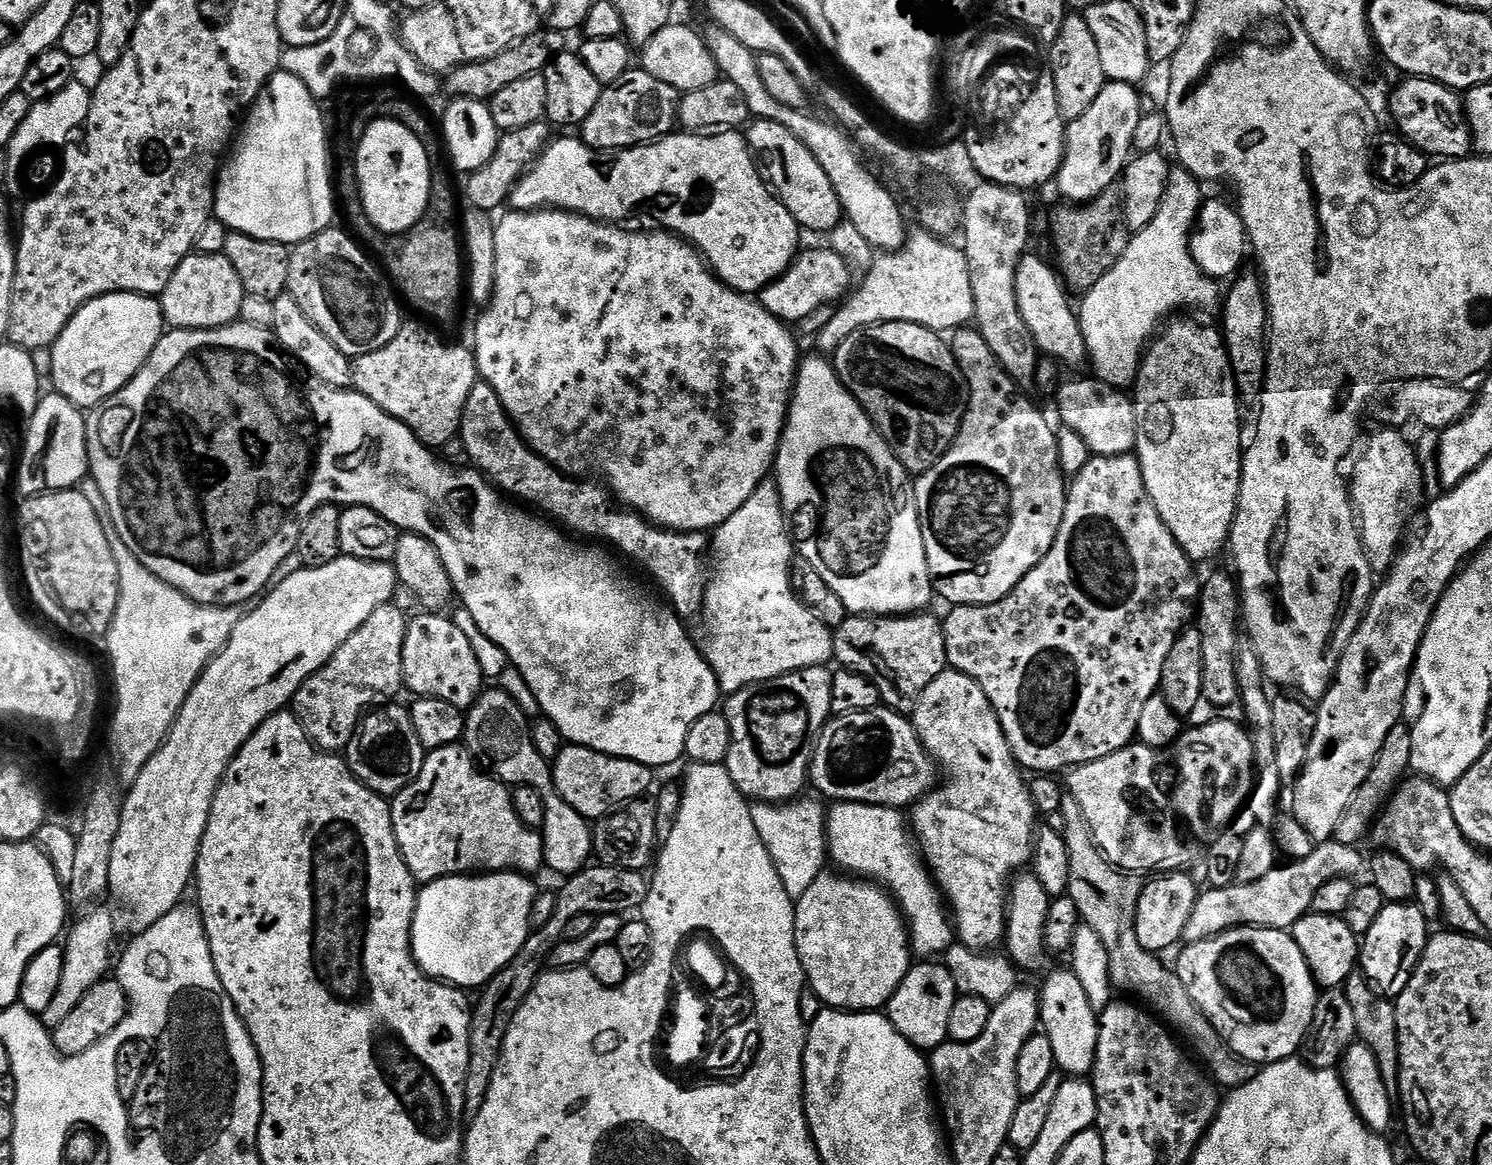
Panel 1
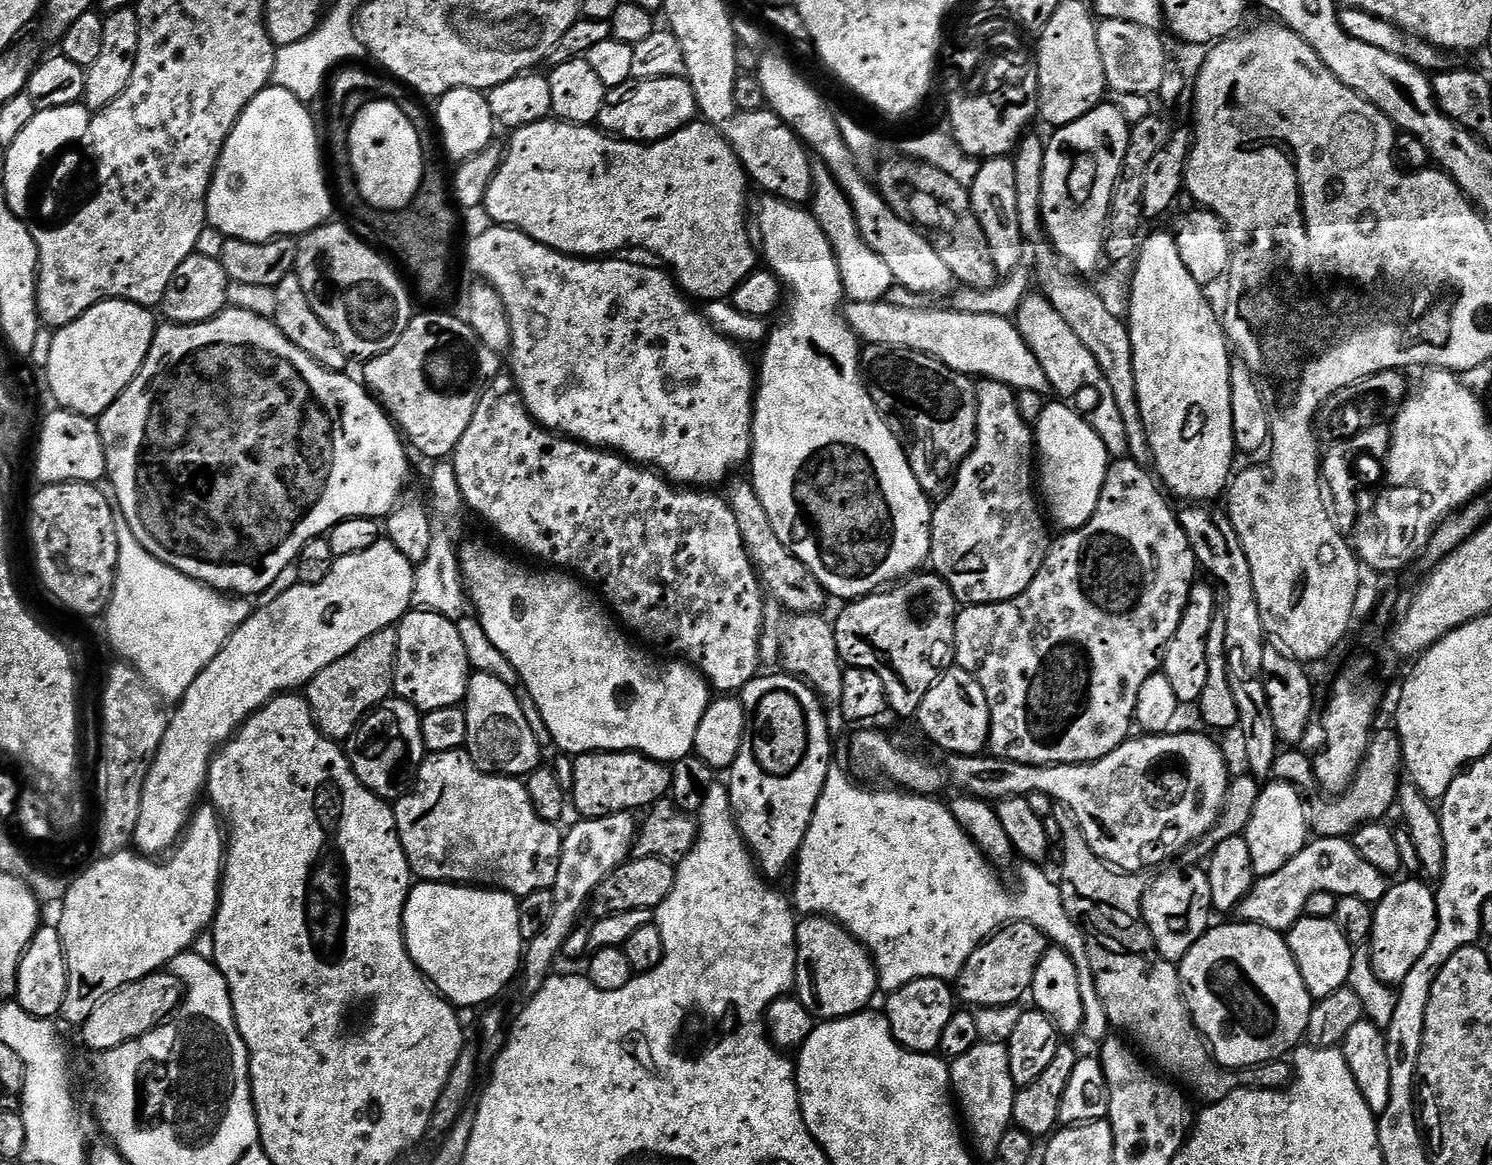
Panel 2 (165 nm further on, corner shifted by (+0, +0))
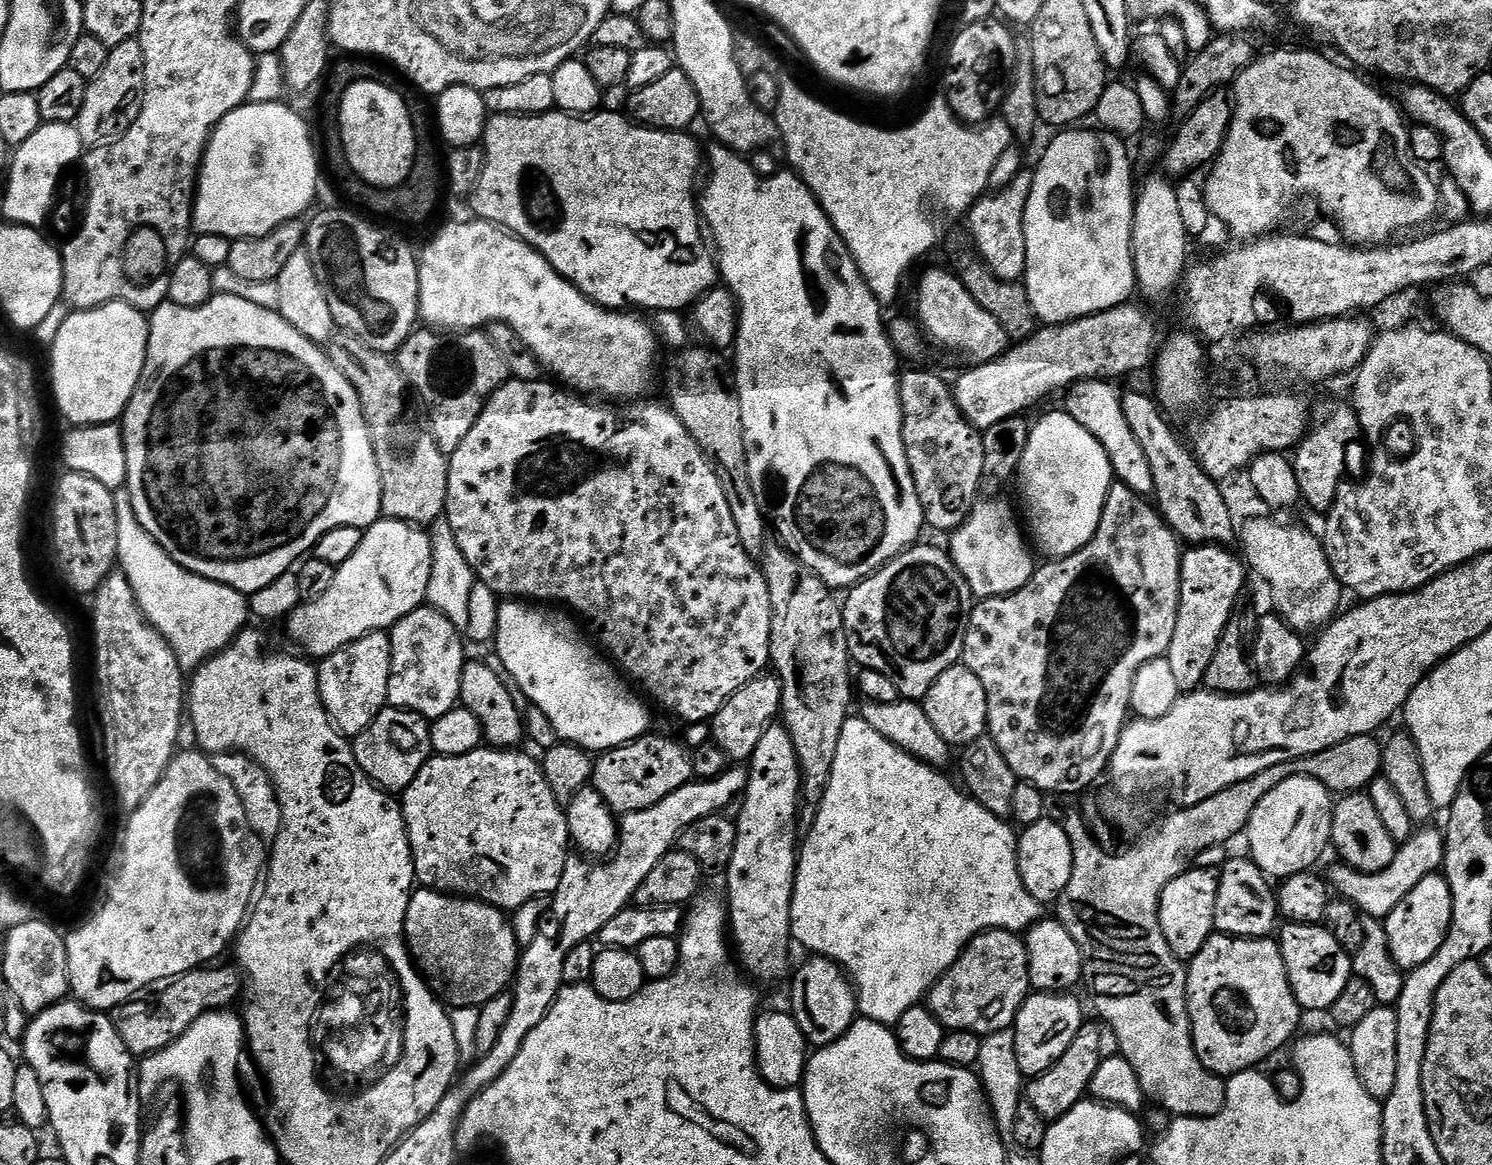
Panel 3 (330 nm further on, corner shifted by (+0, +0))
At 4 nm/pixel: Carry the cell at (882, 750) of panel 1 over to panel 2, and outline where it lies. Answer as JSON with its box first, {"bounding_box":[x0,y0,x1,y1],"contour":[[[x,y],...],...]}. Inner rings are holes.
{"bounding_box":[848,730,1230,874],"contour":[[[856,730],[852,736],[852,741],[848,744],[848,764],[851,775],[860,782],[871,782],[876,786],[891,786],[893,789],[902,792],[911,792],[914,796],[931,796],[939,797],[940,791],[947,786],[948,780],[961,793],[989,802],[999,802],[1009,800],[1015,796],[1027,797],[1030,794],[1046,794],[1056,804],[1065,804],[1070,806],[1070,810],[1074,810],[1074,818],[1078,818],[1078,822],[1084,831],[1084,837],[1090,842],[1090,850],[1094,850],[1094,854],[1105,864],[1125,873],[1125,874],[1140,874],[1143,868],[1159,869],[1160,863],[1163,860],[1168,860],[1171,856],[1179,854],[1183,848],[1188,848],[1195,845],[1209,830],[1216,824],[1216,819],[1220,817],[1220,813],[1224,810],[1224,799],[1228,793],[1230,783],[1230,775],[1228,776],[1228,764],[1224,761],[1224,752],[1211,740],[1211,735],[1200,732],[1176,732],[1171,734],[1140,734],[1135,738],[1129,738],[1116,747],[1113,752],[1106,754],[1106,758],[1101,760],[1093,760],[1090,764],[1023,764],[1022,762],[1014,762],[1006,758],[998,758],[991,754],[981,754],[979,756],[953,756],[951,754],[943,757],[944,764],[935,764],[932,760],[927,760],[924,756],[919,756],[916,752],[911,752],[908,748],[899,748],[890,737],[884,732],[864,732],[868,730]]]}

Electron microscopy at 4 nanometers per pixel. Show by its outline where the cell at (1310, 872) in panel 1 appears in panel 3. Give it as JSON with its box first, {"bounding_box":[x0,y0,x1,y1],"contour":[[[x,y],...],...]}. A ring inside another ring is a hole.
{"bounding_box":[1330,826,1444,918],"contour":[[[1424,826],[1396,849],[1394,862],[1381,872],[1359,872],[1343,862],[1336,862],[1330,875],[1330,888],[1337,897],[1349,900],[1354,907],[1359,908],[1366,916],[1386,918],[1422,882],[1422,878],[1439,873],[1444,867],[1444,832],[1441,829]]]}

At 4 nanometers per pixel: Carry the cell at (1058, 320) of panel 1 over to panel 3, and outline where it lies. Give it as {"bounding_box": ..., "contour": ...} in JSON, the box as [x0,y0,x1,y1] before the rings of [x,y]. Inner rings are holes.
{"bounding_box":[1066,378,1154,498],"contour":[[[1103,378],[1082,380],[1079,384],[1074,384],[1067,389],[1066,410],[1074,418],[1074,422],[1078,422],[1078,426],[1090,430],[1090,434],[1098,438],[1102,450],[1106,450],[1110,458],[1113,477],[1119,483],[1130,486],[1134,494],[1148,498],[1154,493],[1154,474],[1150,470],[1146,453],[1142,451],[1138,438],[1134,438],[1134,433],[1130,431],[1130,425],[1126,422],[1126,414],[1122,414],[1122,402],[1120,401],[1122,392],[1121,389],[1116,388],[1119,387],[1115,383]]]}

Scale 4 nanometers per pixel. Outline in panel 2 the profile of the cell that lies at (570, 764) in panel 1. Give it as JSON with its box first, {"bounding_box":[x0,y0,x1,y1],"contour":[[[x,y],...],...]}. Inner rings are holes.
{"bounding_box":[570,752,672,820],"contour":[[[586,752],[573,759],[573,788],[570,804],[585,820],[612,812],[647,810],[672,790],[672,769],[663,760],[652,760],[640,752]]]}

